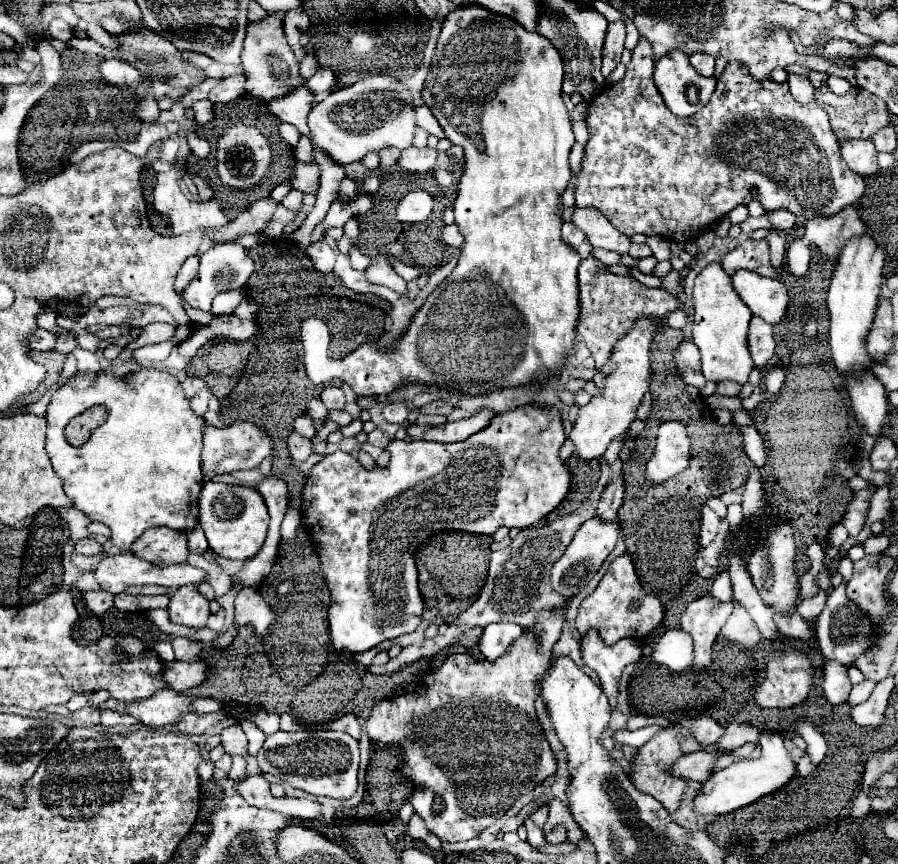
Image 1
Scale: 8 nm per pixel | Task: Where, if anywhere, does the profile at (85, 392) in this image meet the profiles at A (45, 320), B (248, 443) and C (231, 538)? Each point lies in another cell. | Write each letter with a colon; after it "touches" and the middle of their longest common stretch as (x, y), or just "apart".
A: apart
B: touches (201, 453)
C: touches (197, 503)

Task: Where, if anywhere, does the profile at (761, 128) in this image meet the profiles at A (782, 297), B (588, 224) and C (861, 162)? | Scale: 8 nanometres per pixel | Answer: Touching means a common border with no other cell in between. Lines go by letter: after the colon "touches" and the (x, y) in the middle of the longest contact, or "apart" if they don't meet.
A: apart
B: touches (606, 217)
C: touches (846, 162)

